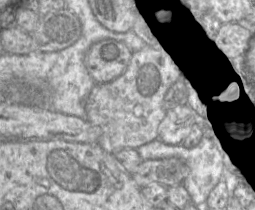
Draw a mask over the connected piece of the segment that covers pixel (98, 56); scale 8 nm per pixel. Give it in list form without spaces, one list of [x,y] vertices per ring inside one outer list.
[[[103,39],[89,47],[84,65],[95,83],[107,83],[126,70],[131,56],[131,51],[122,42]]]

